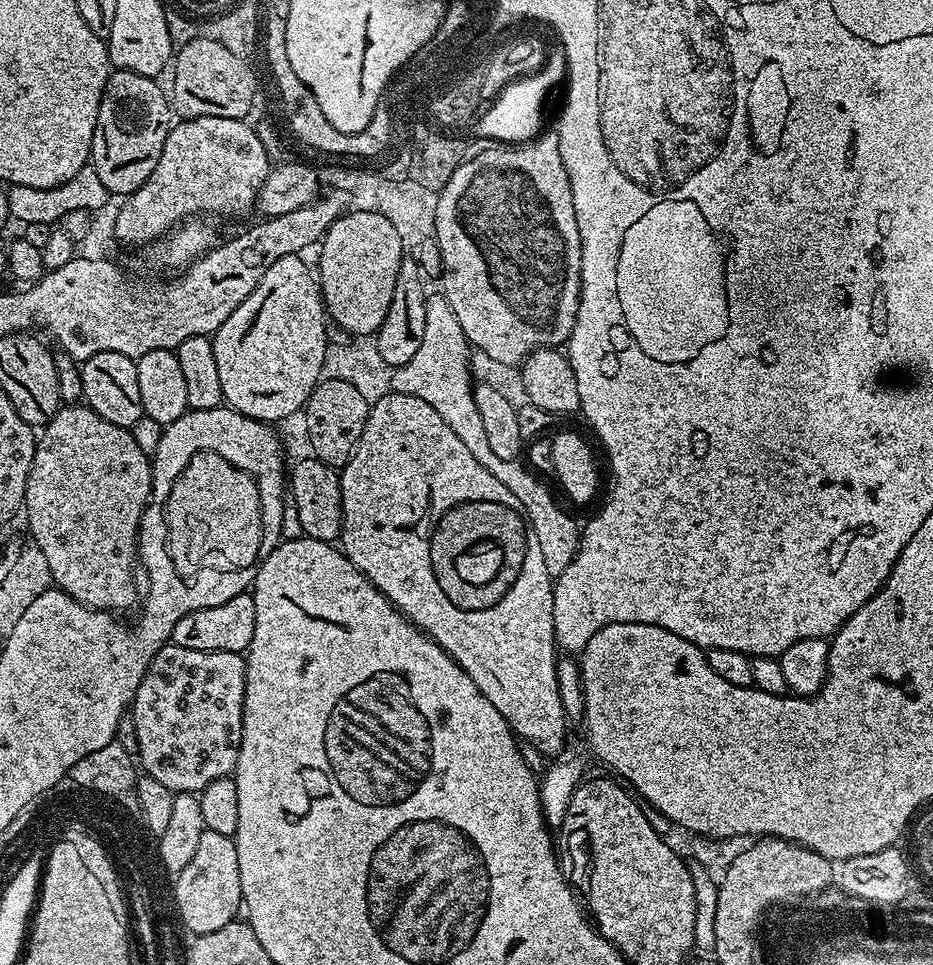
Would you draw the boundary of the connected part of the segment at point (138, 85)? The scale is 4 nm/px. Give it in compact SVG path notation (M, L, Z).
M123 70L113 71L108 77L106 103L100 114L102 135L94 156L94 171L100 175L109 193L131 197L150 178L150 174L154 174L162 158L166 138L170 138L174 123L174 104L169 93L160 89L160 82L151 76Z

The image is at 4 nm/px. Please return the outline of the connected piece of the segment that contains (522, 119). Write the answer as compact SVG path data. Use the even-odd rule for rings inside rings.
M556 48L547 53L546 65L526 76L516 80L500 92L500 95L488 106L485 113L477 119L474 129L482 138L492 138L500 144L523 143L533 139L540 131L544 118L544 108L554 90L563 83L567 75L567 55L563 49Z

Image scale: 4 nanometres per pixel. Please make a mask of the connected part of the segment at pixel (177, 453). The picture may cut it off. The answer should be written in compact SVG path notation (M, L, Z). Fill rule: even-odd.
M227 406L185 412L182 418L164 428L164 437L160 439L158 450L154 453L152 491L155 499L171 501L172 489L187 471L192 459L200 452L216 452L226 458L226 462L238 466L243 472L249 472L256 479L256 485L260 488L260 509L264 511L267 539L279 541L286 515L286 468L284 472L284 448L280 445L280 436L272 428L275 427L271 423L243 416L235 408Z

